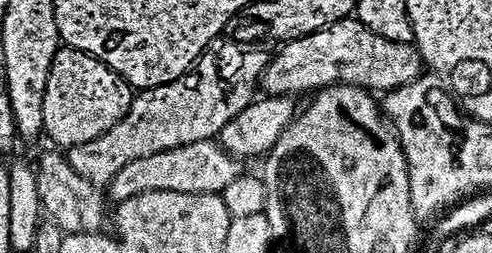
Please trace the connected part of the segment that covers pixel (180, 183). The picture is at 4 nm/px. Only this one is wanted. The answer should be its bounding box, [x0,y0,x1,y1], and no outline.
[105,140,241,203]

